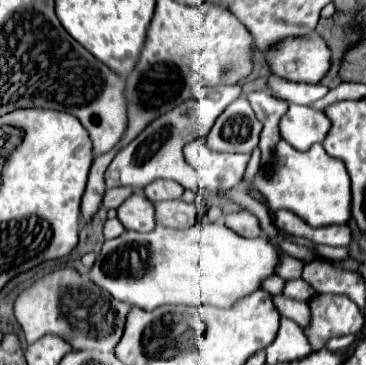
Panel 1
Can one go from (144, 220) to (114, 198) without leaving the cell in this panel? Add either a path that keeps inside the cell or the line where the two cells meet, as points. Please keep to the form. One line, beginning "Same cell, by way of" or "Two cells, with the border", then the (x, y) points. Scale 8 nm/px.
Two cells, with the border (117, 209), (120, 207), (120, 204), (122, 204), (122, 202), (124, 202), (124, 200), (128, 198), (128, 196), (131, 196), (136, 192)

